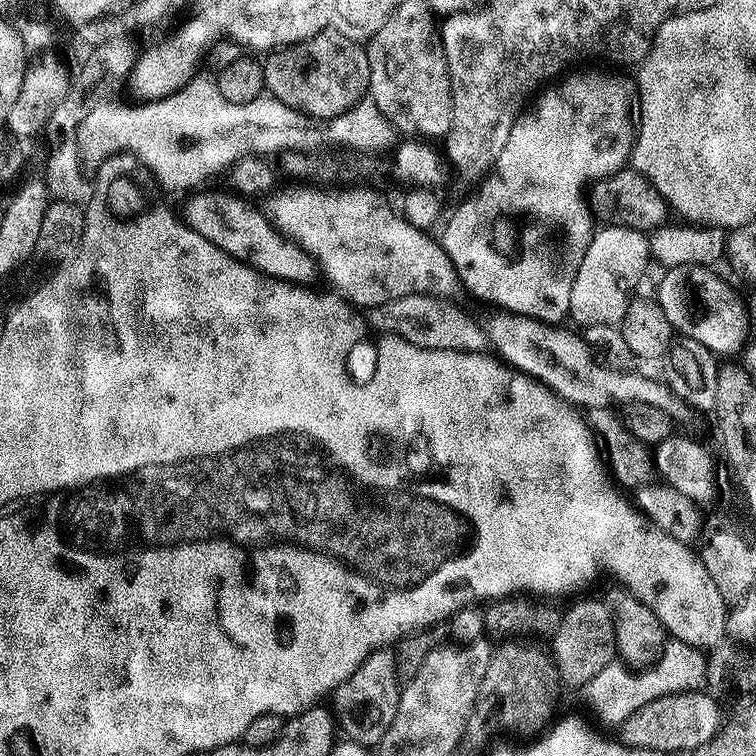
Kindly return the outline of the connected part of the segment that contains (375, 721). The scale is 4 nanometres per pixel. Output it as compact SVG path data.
M387 647L371 652L330 697L330 708L339 731L353 744L379 745L386 730L390 730L390 722L394 722L394 714L398 714L401 687L402 682L396 676L395 651Z

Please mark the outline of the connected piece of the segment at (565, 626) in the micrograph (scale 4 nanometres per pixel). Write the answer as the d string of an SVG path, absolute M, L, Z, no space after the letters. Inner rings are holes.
M580 600L572 604L561 615L558 630L550 637L550 651L556 666L556 675L572 688L583 689L602 670L602 666L613 663L616 656L613 613L600 600Z

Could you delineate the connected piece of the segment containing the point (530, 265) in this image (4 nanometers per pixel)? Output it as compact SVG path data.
M588 70L573 71L571 74L549 83L531 101L527 111L514 122L514 126L510 130L510 138L506 138L506 146L502 146L502 154L498 154L498 162L479 181L479 184L481 183L480 189L469 200L462 201L453 210L452 217L449 220L447 217L443 221L444 237L439 237L438 240L440 247L443 248L452 264L452 268L456 271L456 278L460 281L465 293L468 291L470 295L477 296L478 299L485 300L488 304L497 304L498 307L505 308L508 311L505 313L515 314L520 318L539 320L541 324L559 325L563 321L560 319L565 319L568 316L572 283L576 277L578 266L582 262L582 254L586 254L586 246L590 246L594 231L594 213L589 201L586 199L586 189L595 184L597 180L607 180L608 177L615 176L629 163L632 155L632 142L634 139L633 81L629 77L627 80L624 76L615 76L612 73L615 71L612 70L604 70L608 72L584 71Z

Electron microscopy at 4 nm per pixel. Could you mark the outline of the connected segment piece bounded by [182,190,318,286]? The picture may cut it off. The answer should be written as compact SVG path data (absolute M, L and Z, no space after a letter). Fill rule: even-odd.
M196 190L187 197L184 204L183 223L190 230L202 234L214 246L218 246L228 256L233 256L240 264L246 264L267 276L269 280L285 280L287 284L312 286L318 280L316 263L292 240L284 237L263 211L250 208L236 200L224 200L220 194Z

